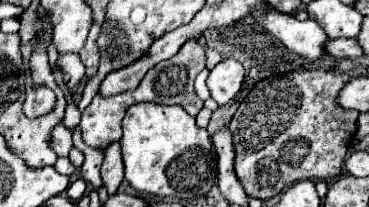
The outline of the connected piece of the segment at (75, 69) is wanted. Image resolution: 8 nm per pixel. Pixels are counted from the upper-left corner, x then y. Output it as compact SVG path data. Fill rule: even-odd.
M60 53L58 55L58 67L62 69L62 73L68 73L70 75L70 81L68 81L68 89L72 91L74 85L80 83L80 79L84 77L84 65L80 61L80 57L76 53Z

